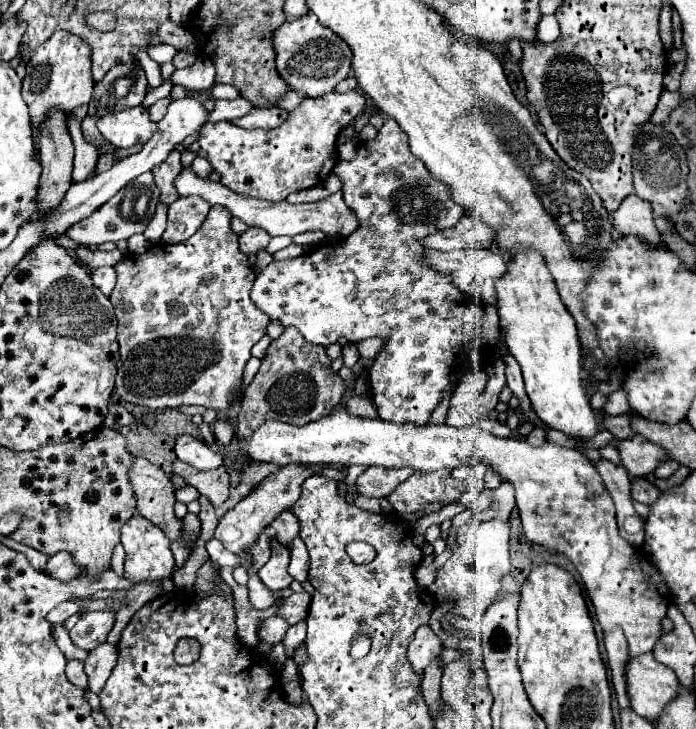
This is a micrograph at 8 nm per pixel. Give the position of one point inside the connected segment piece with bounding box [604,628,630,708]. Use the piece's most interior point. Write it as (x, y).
(616, 648)

